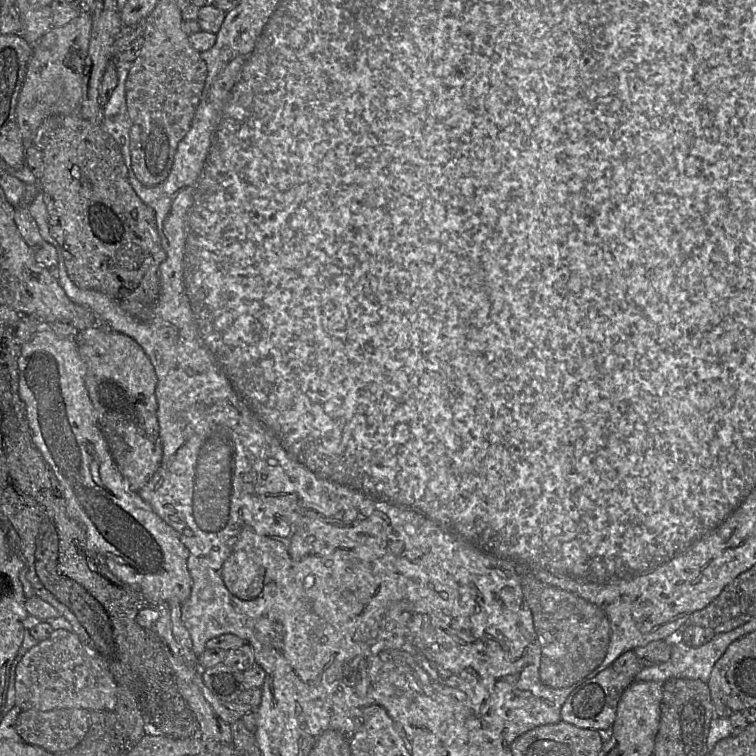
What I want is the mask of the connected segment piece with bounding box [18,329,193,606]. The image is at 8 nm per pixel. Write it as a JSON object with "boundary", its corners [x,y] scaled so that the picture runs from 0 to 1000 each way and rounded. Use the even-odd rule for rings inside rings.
{"boundary":[[[52,435],[41,448],[29,456],[29,466],[24,476],[25,485],[25,522],[34,538],[36,554],[42,574],[42,582],[48,593],[54,599],[57,607],[63,614],[78,640],[81,642],[87,661],[87,677],[90,683],[112,698],[115,722],[124,729],[142,747],[147,758],[163,771],[181,776],[193,792],[194,802],[222,800],[228,792],[233,792],[242,799],[251,788],[255,769],[247,751],[250,729],[239,717],[235,704],[216,689],[184,655],[183,651],[173,648],[168,636],[159,626],[128,558],[127,542],[119,529],[114,509],[112,497],[115,485],[106,471],[101,448],[81,447],[67,435]]]}

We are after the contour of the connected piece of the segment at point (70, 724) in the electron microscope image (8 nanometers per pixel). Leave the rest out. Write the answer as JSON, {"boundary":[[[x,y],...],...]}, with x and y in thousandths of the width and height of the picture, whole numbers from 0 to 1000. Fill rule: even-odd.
{"boundary":[[[102,937],[29,940],[21,951],[20,966],[33,983],[77,997],[101,988],[111,978],[118,964],[119,942]]]}

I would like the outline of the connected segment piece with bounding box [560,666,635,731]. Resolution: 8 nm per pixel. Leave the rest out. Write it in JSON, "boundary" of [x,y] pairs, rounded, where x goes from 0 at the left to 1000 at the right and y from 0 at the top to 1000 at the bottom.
{"boundary":[[[808,881],[792,889],[784,897],[763,907],[750,922],[742,937],[742,951],[766,963],[802,966],[811,960],[817,930],[824,915],[840,901],[840,897],[815,889]]]}

